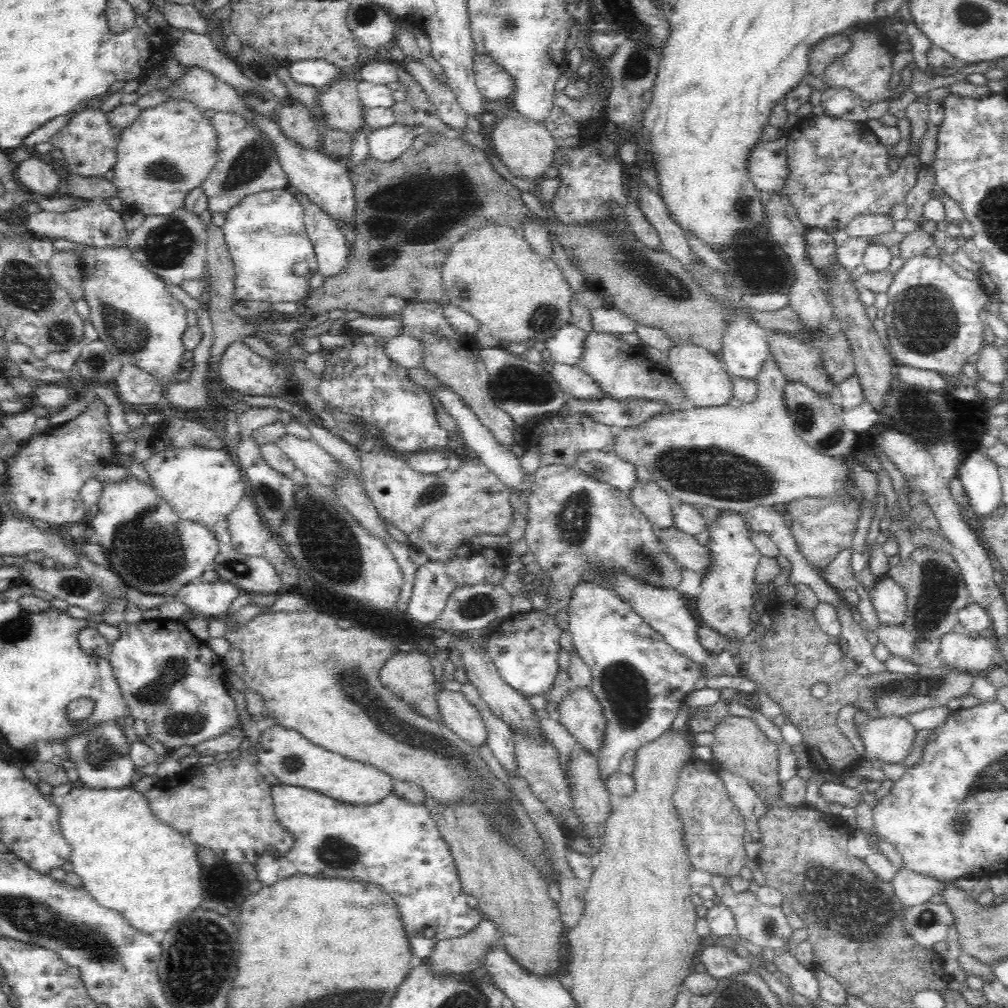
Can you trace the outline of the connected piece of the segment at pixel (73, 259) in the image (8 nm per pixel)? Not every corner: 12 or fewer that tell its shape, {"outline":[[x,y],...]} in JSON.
{"outline":[[56,251],[51,278],[72,300],[83,298],[76,251]]}

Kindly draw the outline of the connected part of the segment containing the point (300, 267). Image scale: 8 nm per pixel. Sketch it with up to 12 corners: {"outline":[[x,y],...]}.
{"outline":[[291,189],[221,226],[236,301],[296,303],[317,258]]}

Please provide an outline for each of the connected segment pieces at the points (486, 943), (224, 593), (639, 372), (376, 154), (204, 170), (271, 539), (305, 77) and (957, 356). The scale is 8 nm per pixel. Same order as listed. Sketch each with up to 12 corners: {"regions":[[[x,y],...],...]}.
{"regions":[[[478,923],[460,938],[440,940],[426,958],[438,975],[482,967],[501,942],[498,925]],[[198,580],[177,599],[189,615],[225,618],[242,590],[231,582]],[[592,333],[577,366],[606,397],[682,410],[684,390],[643,346]],[[395,122],[368,132],[367,156],[398,158],[418,135],[415,125]],[[192,101],[141,110],[116,144],[116,196],[144,216],[184,206],[217,163]],[[250,493],[227,516],[242,555],[286,562]],[[325,60],[287,65],[294,82],[317,94],[339,79],[339,66]],[[939,257],[887,290],[892,358],[951,382],[985,342],[980,279]]]}

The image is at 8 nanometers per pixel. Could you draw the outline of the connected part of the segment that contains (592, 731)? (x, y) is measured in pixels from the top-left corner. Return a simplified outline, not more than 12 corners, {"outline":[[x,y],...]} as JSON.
{"outline":[[572,688],[555,715],[598,756],[606,721],[589,688]]}

